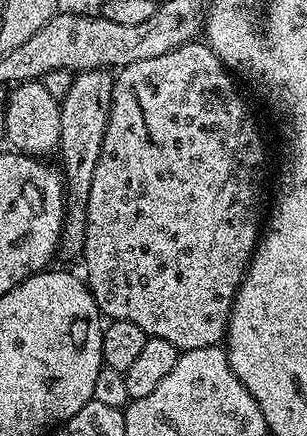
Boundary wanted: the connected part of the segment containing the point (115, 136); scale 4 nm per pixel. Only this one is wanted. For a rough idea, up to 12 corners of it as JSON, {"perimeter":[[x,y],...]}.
{"perimeter":[[204,41],[120,68],[87,201],[106,320],[218,346],[265,139]]}

